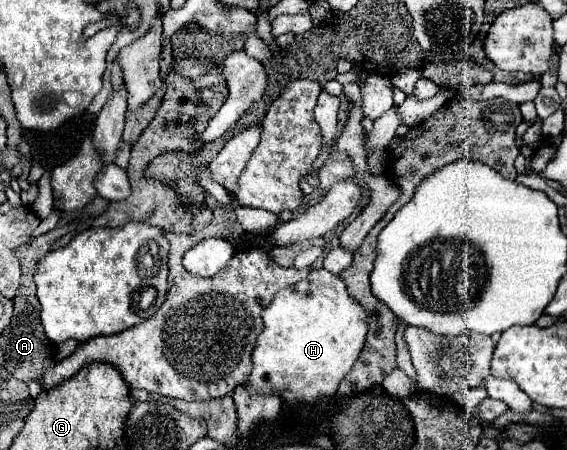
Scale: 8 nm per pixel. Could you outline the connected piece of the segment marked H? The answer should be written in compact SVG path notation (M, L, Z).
M312 269L310 275L300 283L280 289L272 305L264 309L262 319L264 331L258 335L258 343L252 353L254 371L246 385L252 393L276 391L286 401L314 401L318 397L334 395L344 375L356 363L368 333L368 313L356 299L348 295L346 283L326 269Z

